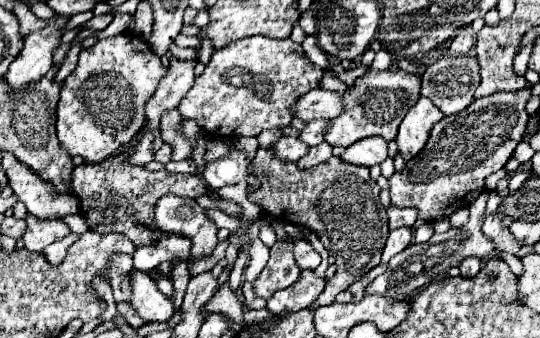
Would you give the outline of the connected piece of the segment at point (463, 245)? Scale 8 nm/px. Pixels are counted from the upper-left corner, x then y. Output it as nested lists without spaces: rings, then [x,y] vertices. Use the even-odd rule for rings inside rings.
[[[482,192],[468,208],[470,208],[470,218],[464,226],[460,228],[450,228],[444,234],[434,234],[428,242],[424,244],[412,244],[408,246],[402,254],[396,254],[396,258],[390,260],[388,270],[378,276],[370,286],[366,294],[382,294],[382,296],[412,296],[414,290],[420,290],[428,286],[432,280],[438,280],[448,274],[452,266],[458,266],[464,258],[476,256],[480,260],[486,260],[492,256],[494,242],[482,234],[482,222],[484,222],[484,208],[486,208],[488,192]]]

